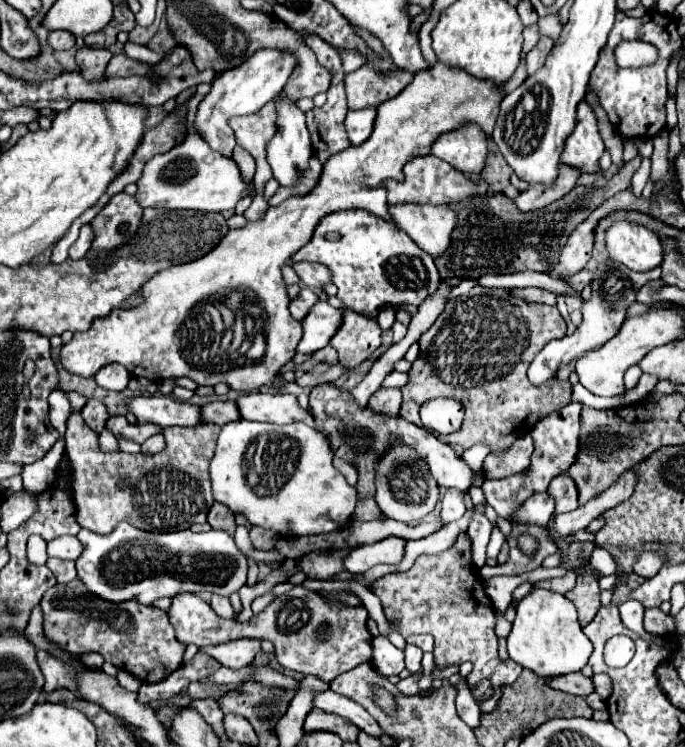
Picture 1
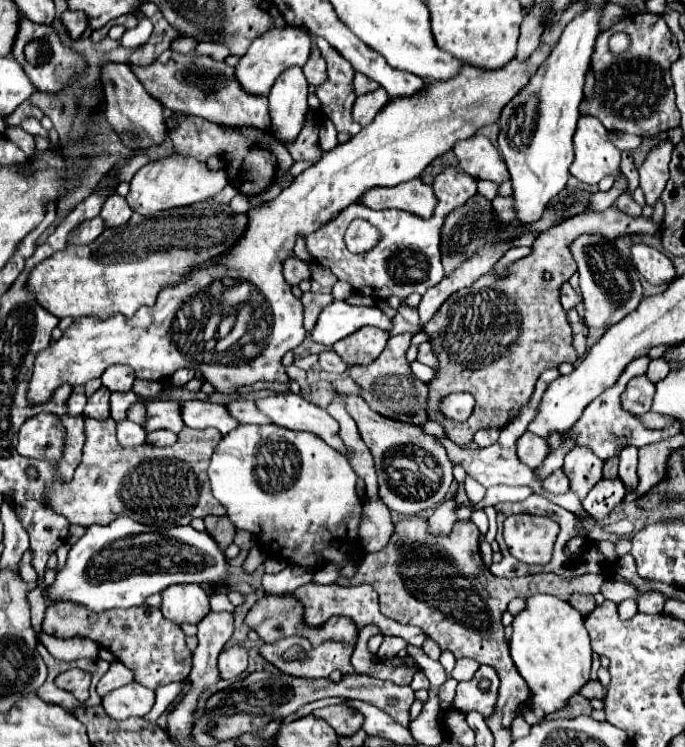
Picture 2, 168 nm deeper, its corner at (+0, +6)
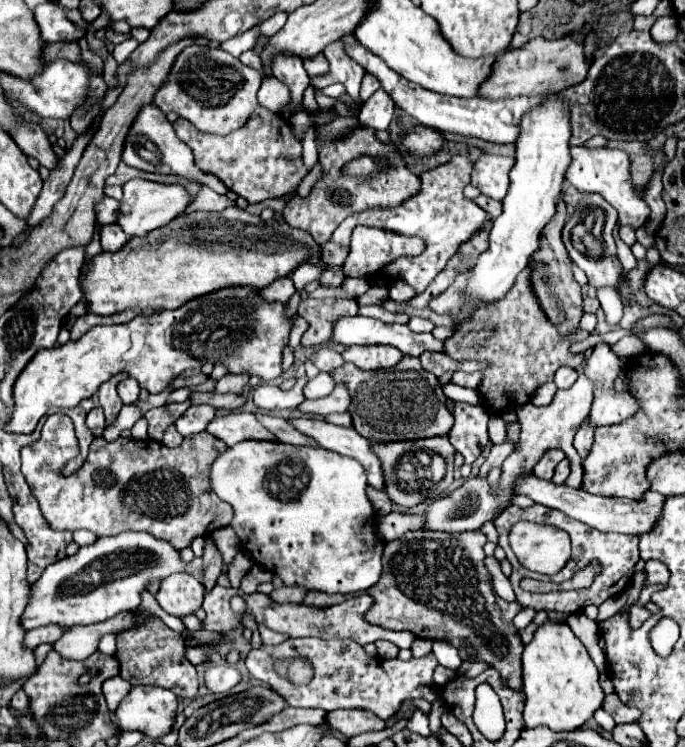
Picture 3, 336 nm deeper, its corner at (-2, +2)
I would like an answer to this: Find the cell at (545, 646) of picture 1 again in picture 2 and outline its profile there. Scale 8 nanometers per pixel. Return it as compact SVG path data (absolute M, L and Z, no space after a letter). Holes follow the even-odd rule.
M532 595L528 597L524 611L514 615L510 655L532 691L528 709L524 711L524 719L530 725L538 723L546 713L564 707L566 701L590 679L592 647L584 617L572 609L570 603L554 595Z

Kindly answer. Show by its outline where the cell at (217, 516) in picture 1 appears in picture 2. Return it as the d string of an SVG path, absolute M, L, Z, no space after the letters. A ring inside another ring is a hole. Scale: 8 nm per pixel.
M208 515L204 519L206 523L206 529L210 531L210 535L220 543L222 549L226 549L232 541L234 541L234 535L236 535L236 527L232 525L232 521L228 519L228 515Z

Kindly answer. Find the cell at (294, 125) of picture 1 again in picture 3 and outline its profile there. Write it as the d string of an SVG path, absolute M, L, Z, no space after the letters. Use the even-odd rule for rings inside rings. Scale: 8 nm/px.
M276 53L272 57L272 75L280 79L284 85L288 85L292 93L292 105L298 105L302 101L302 93L310 83L310 77L306 69L302 67L302 59L292 53Z

